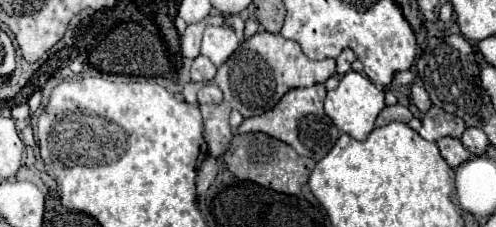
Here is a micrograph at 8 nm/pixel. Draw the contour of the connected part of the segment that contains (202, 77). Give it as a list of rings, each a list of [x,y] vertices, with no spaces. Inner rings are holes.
[[[198,55],[192,63],[192,69],[190,69],[190,77],[192,81],[198,81],[198,83],[208,83],[212,81],[216,75],[216,67],[210,63],[208,57],[202,57]]]

